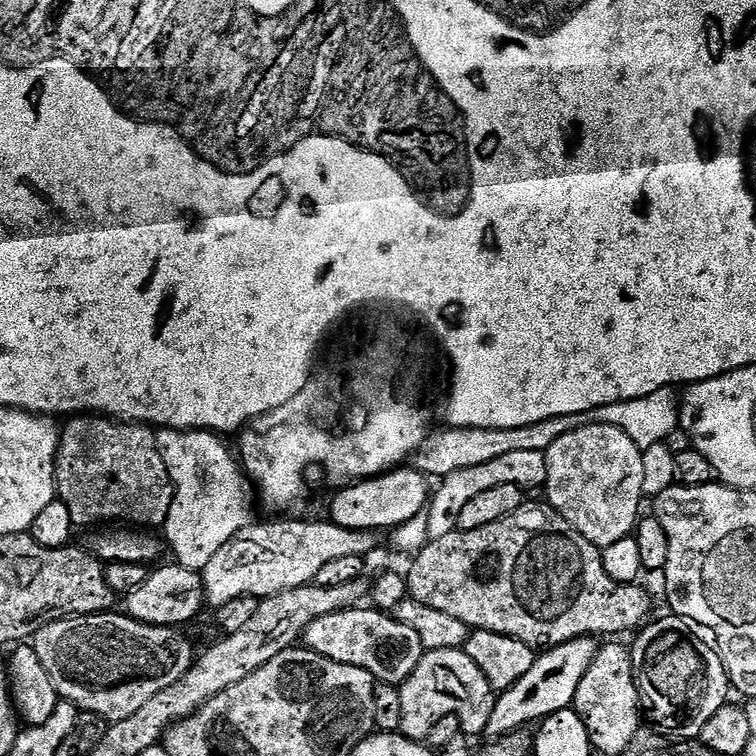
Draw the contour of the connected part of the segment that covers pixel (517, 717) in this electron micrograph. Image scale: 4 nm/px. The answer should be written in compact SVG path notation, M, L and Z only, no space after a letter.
M584 637L555 645L541 653L529 672L497 697L495 710L486 731L487 735L492 735L492 738L507 736L528 726L524 724L534 720L543 721L544 718L571 707L577 688L588 672L590 664L595 660L599 647L595 637Z

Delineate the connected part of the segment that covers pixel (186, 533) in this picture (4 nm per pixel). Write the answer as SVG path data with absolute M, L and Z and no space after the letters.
M163 428L156 432L162 460L166 463L167 473L170 474L173 485L172 506L167 522L163 525L165 541L170 542L181 567L192 571L202 572L210 560L216 556L229 541L236 538L240 531L251 525L250 506L255 503L255 495L251 481L245 474L241 463L233 456L228 456L228 448L223 444L223 439L216 437L211 432L182 432L176 429Z

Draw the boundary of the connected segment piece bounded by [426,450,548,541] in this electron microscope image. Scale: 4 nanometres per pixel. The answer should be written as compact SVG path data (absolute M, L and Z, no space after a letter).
M516 450L512 453L504 454L500 458L486 462L484 465L473 468L460 469L456 473L443 477L439 481L438 487L431 493L431 501L426 509L426 519L428 518L429 541L446 538L456 528L456 519L462 509L467 506L478 494L483 494L486 490L494 490L496 486L518 486L525 490L531 488L543 489L548 483L548 458L544 452L534 450Z

